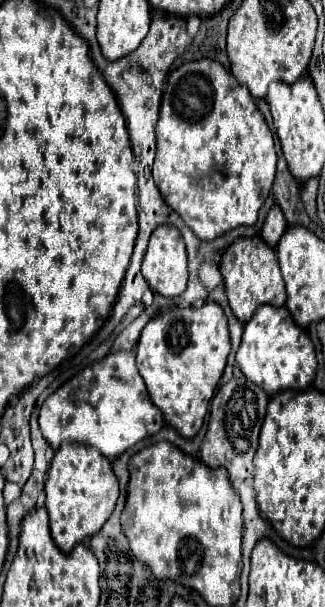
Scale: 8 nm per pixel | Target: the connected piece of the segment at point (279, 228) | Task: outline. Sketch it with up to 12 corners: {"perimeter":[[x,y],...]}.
{"perimeter":[[281,208],[269,210],[261,228],[263,238],[275,248],[287,228]]}

